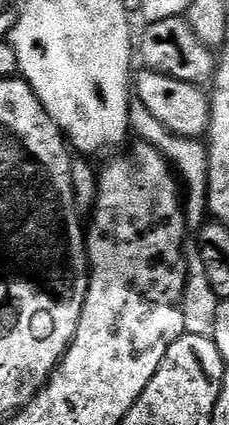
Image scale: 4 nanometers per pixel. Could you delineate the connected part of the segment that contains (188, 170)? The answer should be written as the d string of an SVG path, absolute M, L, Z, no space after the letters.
M136 98L129 101L129 127L132 135L142 144L155 146L163 158L167 158L169 165L177 173L177 178L181 182L183 189L183 203L185 206L185 227L189 230L200 230L207 223L207 213L209 211L209 150L200 139L192 136L180 136L175 134L175 130L167 130L147 106Z

